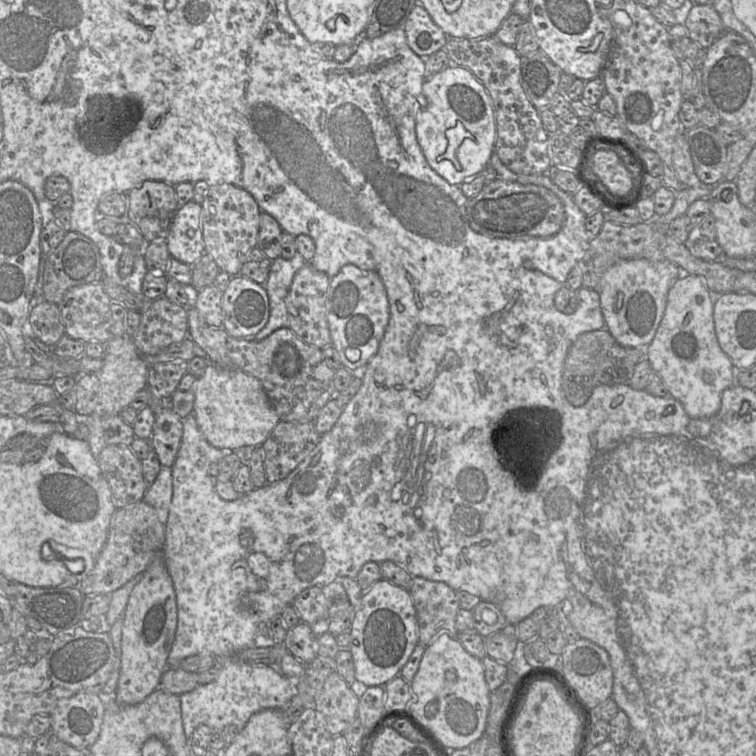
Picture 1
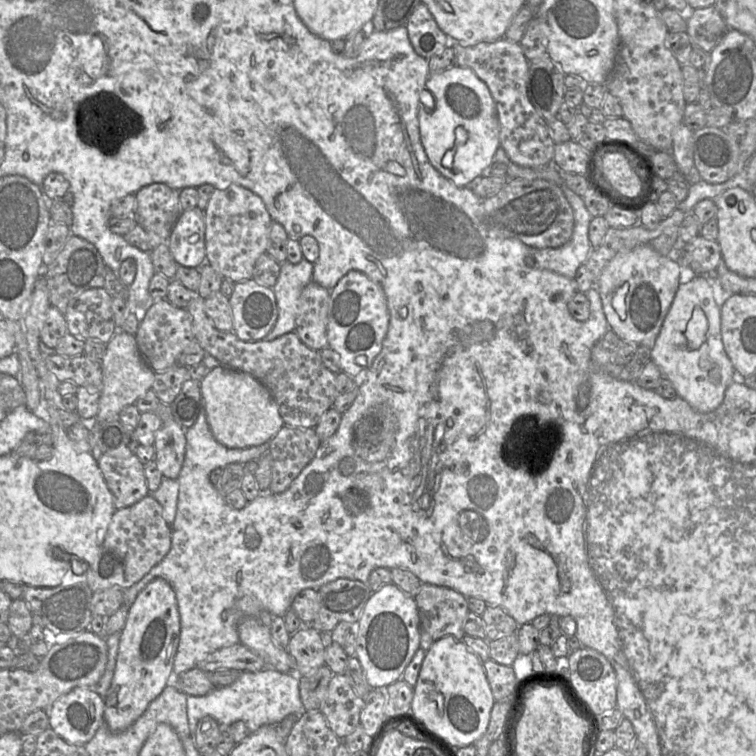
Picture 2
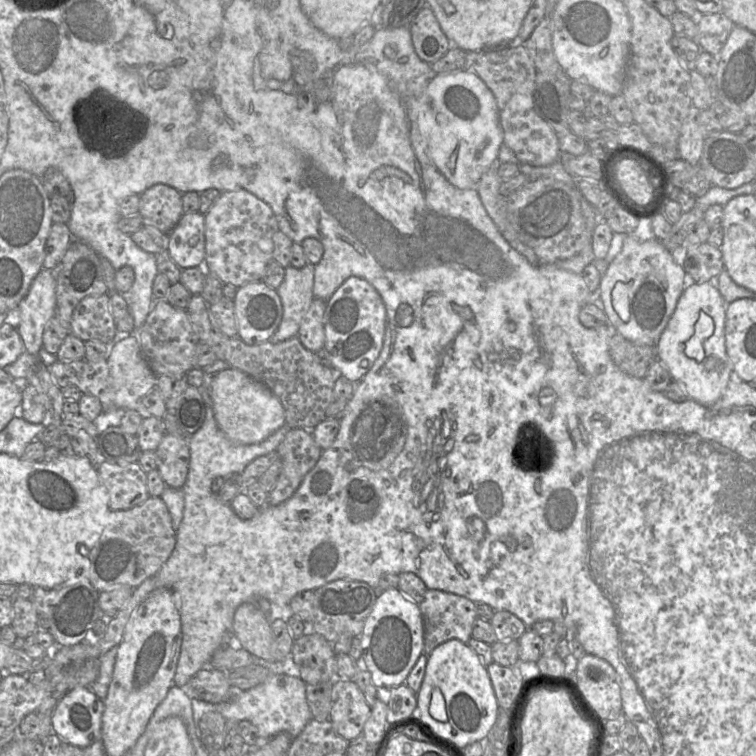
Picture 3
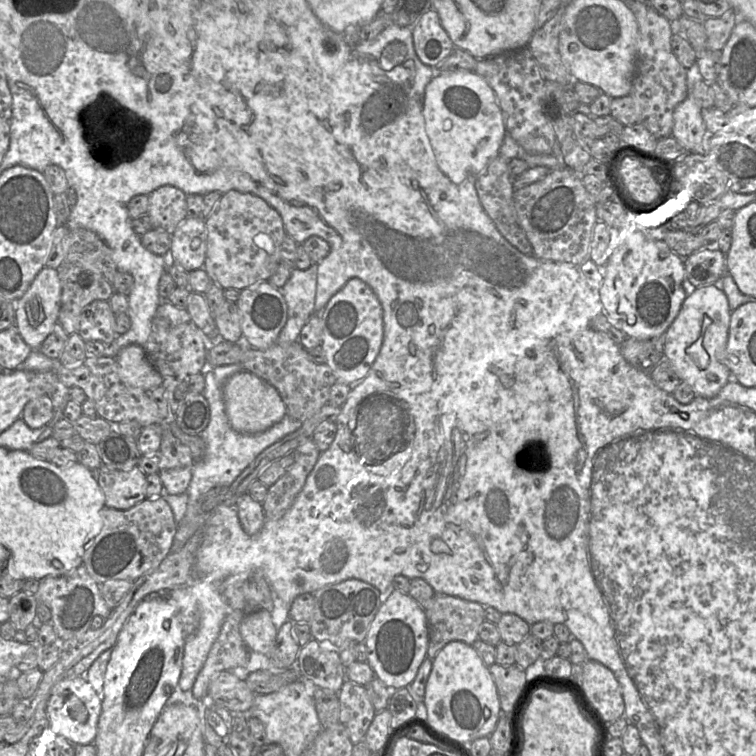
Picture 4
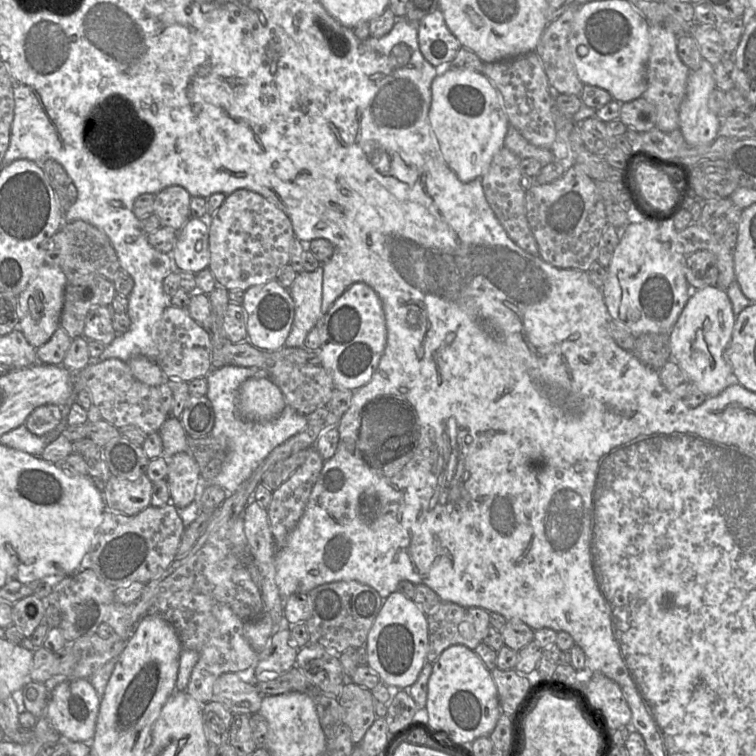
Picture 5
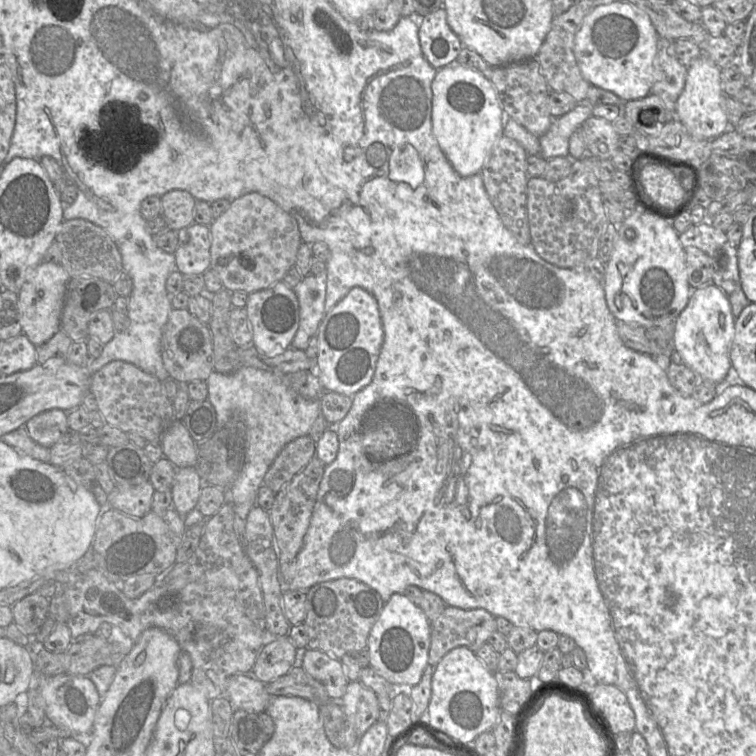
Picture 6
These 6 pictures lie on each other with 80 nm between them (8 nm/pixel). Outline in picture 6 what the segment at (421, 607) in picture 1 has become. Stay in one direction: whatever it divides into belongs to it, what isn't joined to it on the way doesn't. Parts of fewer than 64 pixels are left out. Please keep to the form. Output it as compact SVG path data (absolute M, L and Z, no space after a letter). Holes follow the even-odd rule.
M447 606L430 622L428 664L436 666L449 651L467 647L476 652L496 629L495 616L484 609Z

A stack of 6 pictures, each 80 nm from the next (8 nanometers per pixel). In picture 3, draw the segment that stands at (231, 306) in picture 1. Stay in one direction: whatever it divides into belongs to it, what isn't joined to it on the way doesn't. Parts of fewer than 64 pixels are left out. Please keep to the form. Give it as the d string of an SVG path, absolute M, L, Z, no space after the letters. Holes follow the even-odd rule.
M253 281L237 288L233 299L239 337L248 345L268 341L277 330L283 307L277 290L263 281Z

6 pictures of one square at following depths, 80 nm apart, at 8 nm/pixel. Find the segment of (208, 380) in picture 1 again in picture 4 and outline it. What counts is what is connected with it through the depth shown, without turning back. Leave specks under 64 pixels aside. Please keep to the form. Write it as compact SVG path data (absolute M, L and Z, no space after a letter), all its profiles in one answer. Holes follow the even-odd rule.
M241 371L228 378L224 385L226 413L231 427L243 434L263 432L287 415L287 408L277 389L248 371Z

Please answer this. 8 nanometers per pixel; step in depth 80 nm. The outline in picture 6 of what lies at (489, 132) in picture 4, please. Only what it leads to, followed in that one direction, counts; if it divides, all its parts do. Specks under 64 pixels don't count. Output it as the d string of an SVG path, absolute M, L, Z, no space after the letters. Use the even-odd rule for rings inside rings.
M460 64L437 70L432 81L432 132L454 170L462 177L481 172L494 144L503 135L506 115L491 81Z

